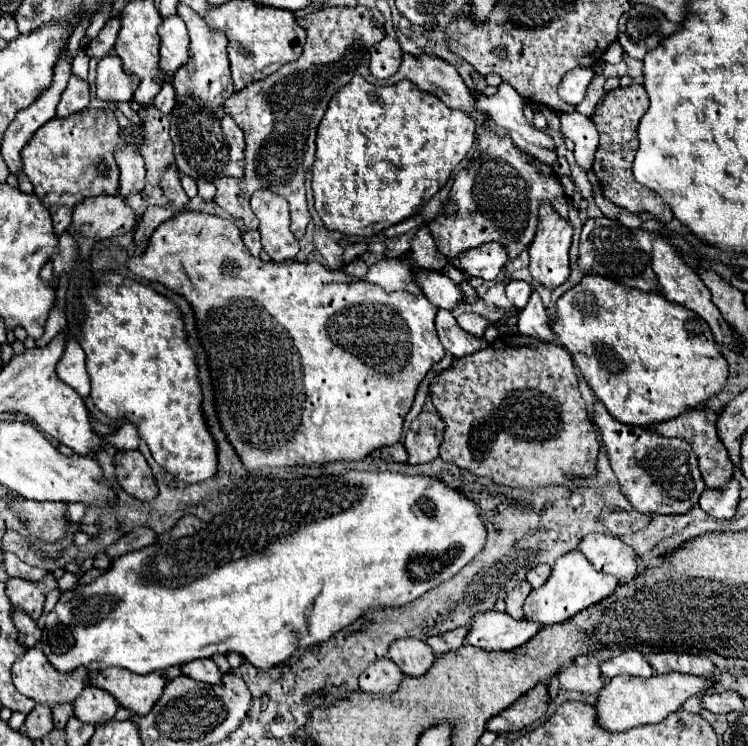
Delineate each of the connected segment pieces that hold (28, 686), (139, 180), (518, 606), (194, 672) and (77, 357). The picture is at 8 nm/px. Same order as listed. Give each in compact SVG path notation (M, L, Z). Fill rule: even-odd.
M40 644L28 648L24 658L20 658L16 662L12 672L14 672L12 682L20 694L32 698L36 704L44 704L50 708L54 708L56 704L74 704L74 700L88 686L88 670L80 668L80 670L76 670L76 674L60 674L58 670L52 670L52 666L44 658L44 652L40 650Z
M126 142L124 150L116 150L116 164L120 168L120 188L118 196L128 198L132 194L140 194L146 186L144 160L140 154Z
M520 582L506 598L506 612L512 616L512 618L524 618L522 616L522 604L524 604L524 598L530 594L532 586L528 582Z
M204 658L204 660L192 660L188 664L182 666L182 672L194 680L206 682L206 684L218 684L222 680L222 670L216 666L216 662L212 658Z
M70 336L66 344L66 352L58 362L58 376L62 382L72 386L84 400L90 396L90 380L86 374L86 362L84 362L84 350L76 342L76 338Z

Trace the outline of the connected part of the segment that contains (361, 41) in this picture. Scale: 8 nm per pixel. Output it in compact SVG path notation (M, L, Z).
M324 6L298 18L298 24L308 34L302 56L296 62L284 64L268 78L254 82L240 92L234 92L224 102L224 112L244 132L246 170L241 179L226 176L218 178L214 182L214 202L232 218L242 220L244 230L256 230L258 222L250 210L250 196L256 190L268 188L288 200L292 218L290 230L300 240L308 222L312 220L304 196L304 176L306 170L312 170L314 164L316 128L326 114L332 96L356 76L356 70L362 70L362 76L376 84L376 78L368 68L368 54L370 48L380 42L382 32L374 26L372 10L366 6Z

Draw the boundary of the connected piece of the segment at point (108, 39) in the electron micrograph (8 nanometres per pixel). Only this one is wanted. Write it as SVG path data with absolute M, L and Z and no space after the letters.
M114 16L106 22L106 26L100 30L98 38L90 42L90 48L88 48L88 56L108 56L114 48L114 42L116 42L116 36L120 32L120 16Z

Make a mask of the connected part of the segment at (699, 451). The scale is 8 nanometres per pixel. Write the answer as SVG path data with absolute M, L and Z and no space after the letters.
M690 410L686 414L682 414L680 418L668 420L664 424L658 424L656 430L662 436L668 438L682 438L684 442L690 444L692 452L698 456L698 468L702 472L702 478L706 482L708 488L716 488L716 486L724 486L724 482L728 482L728 478L732 476L732 466L730 466L730 456L728 450L724 448L724 444L720 442L720 438L716 436L714 430L714 420L716 420L716 412L706 412L706 410Z

